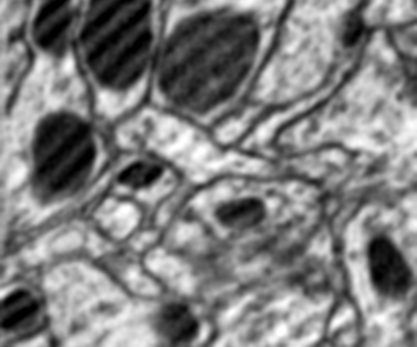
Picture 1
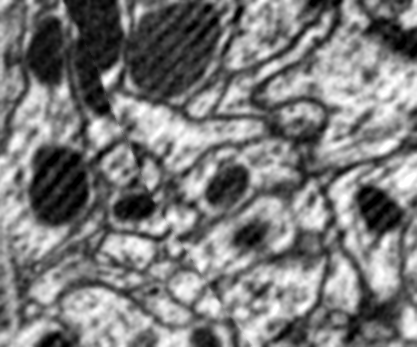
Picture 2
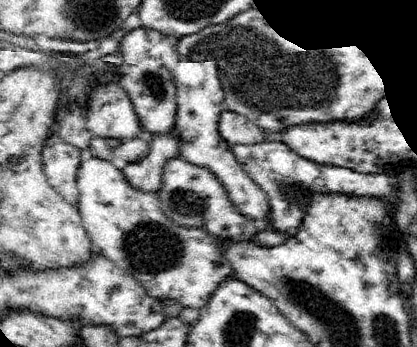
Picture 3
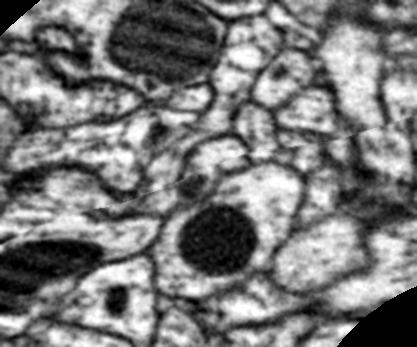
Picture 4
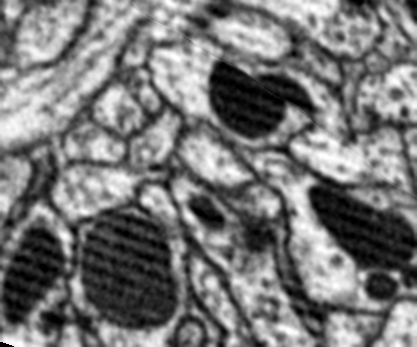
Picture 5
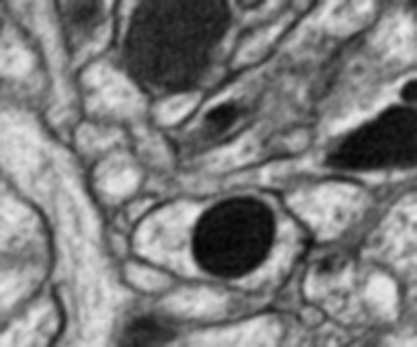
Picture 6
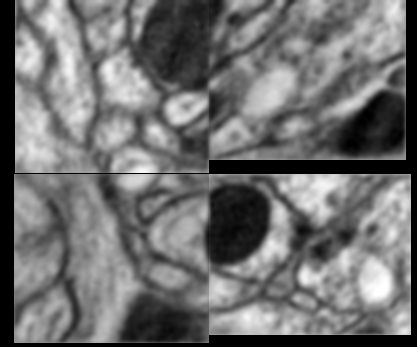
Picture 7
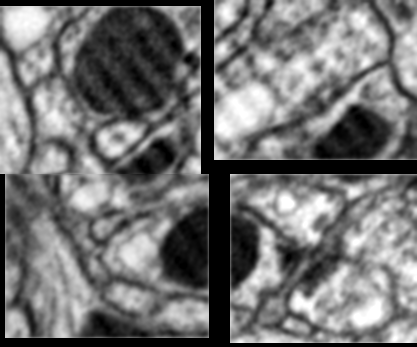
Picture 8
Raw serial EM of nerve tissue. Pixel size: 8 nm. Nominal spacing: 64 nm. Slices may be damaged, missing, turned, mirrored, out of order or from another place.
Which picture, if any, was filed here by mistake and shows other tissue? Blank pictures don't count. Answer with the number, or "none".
none

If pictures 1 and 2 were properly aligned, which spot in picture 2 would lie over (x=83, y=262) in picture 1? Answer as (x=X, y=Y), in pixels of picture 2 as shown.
(x=105, y=294)

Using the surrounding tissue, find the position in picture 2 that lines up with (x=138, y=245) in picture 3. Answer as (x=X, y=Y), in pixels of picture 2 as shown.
(x=240, y=246)

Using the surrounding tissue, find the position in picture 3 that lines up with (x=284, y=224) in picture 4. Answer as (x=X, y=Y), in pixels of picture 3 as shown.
(x=90, y=215)

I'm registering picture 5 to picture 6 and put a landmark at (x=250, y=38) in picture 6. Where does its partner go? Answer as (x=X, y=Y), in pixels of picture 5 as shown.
(x=205, y=289)

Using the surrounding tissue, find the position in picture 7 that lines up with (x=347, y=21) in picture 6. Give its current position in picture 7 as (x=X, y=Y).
(x=336, y=7)

